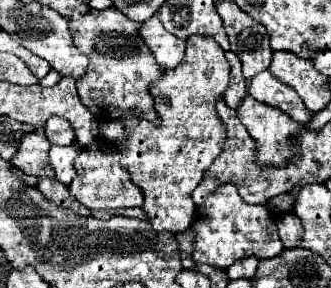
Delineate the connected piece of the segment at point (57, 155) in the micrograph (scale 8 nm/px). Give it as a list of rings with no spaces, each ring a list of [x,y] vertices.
[[[53,145],[49,151],[49,163],[55,171],[55,179],[63,185],[69,185],[71,179],[75,177],[75,169],[73,169],[73,159],[79,155],[79,147],[75,145],[67,145],[67,147],[59,147]]]

